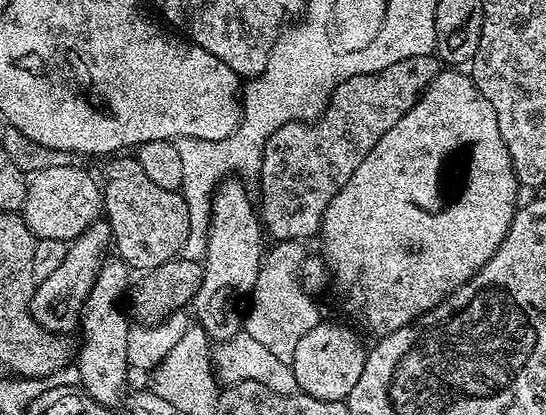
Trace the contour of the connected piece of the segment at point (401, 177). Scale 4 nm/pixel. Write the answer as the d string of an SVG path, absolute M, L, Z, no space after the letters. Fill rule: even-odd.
M443 70L437 78L423 91L423 97L405 114L405 118L397 121L397 126L393 130L385 130L385 138L373 146L369 154L365 154L365 162L357 166L353 178L345 182L345 186L335 195L333 202L323 215L323 252L327 255L327 264L331 267L331 272L335 275L335 288L343 295L343 300L347 303L347 308L355 316L360 316L367 323L367 328L371 332L376 332L376 337L382 338L401 330L406 324L411 324L417 317L424 316L429 310L437 307L441 301L446 300L462 286L468 284L478 272L480 272L499 251L501 242L509 230L509 226L515 220L517 203L515 195L521 192L521 185L515 171L513 162L509 158L509 150L501 138L501 130L497 126L497 114L477 90L475 81L463 70Z

